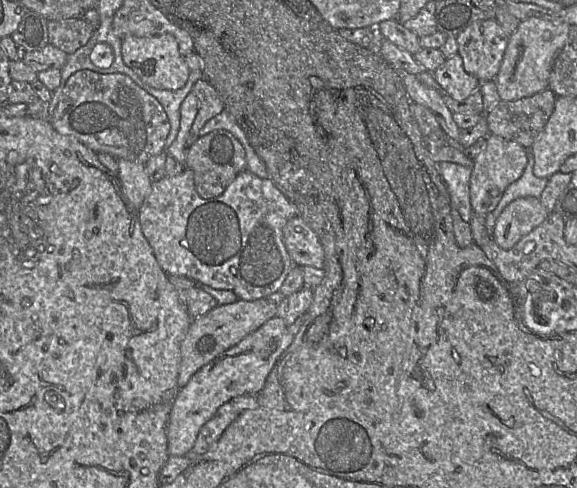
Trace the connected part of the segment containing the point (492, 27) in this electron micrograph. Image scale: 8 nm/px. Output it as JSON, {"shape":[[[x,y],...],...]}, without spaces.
{"shape":[[[495,18],[476,21],[466,27],[456,36],[465,71],[481,83],[494,80],[509,37]]]}

